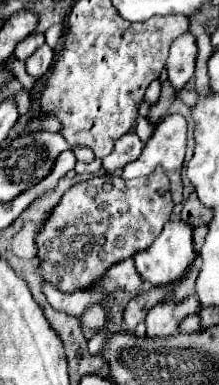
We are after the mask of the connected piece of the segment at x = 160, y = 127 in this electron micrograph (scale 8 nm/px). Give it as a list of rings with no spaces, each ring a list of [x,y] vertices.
[[[171,114],[171,116],[165,116],[157,126],[155,126],[155,132],[153,136],[149,138],[149,142],[145,144],[141,156],[135,160],[135,162],[129,162],[125,168],[123,168],[123,178],[125,180],[131,180],[131,178],[141,178],[145,174],[149,174],[149,166],[163,166],[165,175],[169,178],[170,194],[173,202],[179,204],[183,200],[183,184],[182,177],[179,176],[182,171],[182,166],[185,158],[187,148],[187,120],[181,116],[181,114]]]

